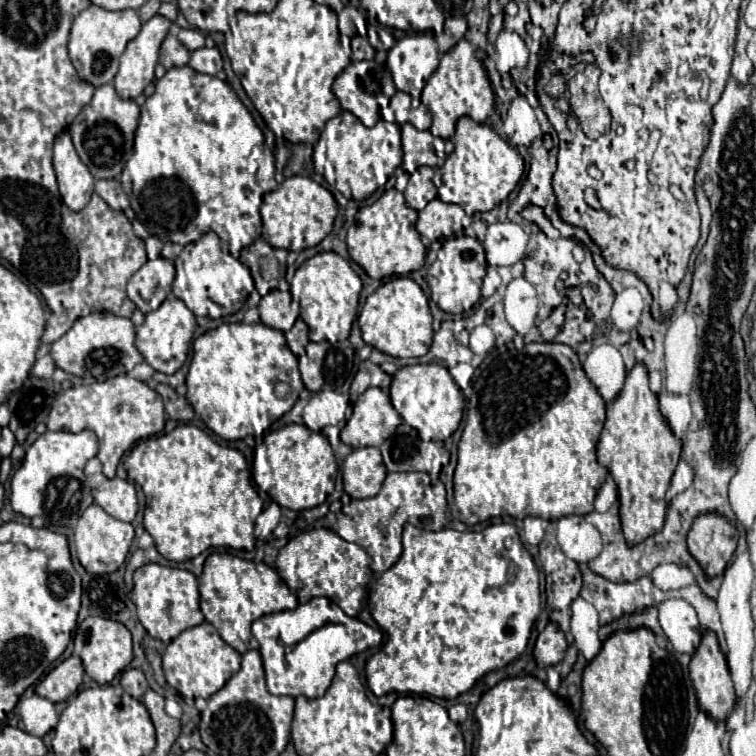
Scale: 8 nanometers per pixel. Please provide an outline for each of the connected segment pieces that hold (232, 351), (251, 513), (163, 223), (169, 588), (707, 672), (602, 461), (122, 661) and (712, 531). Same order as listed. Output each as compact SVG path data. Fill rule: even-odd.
M223 323L197 337L185 385L185 397L193 411L225 441L237 441L247 435L263 437L271 423L285 415L303 391L297 357L287 347L285 335L263 327L263 323ZM279 381L291 385L293 395L289 399L275 397L275 383Z
M179 425L171 433L139 441L123 465L129 477L143 487L147 497L143 527L155 539L155 547L165 559L175 563L187 561L209 547L233 547L247 551L255 547L253 525L257 515L263 511L263 499L251 485L251 473L241 451L217 445L213 437L195 425Z
M189 65L185 67L173 67L169 69L155 85L155 93L151 97L147 97L147 101L141 107L141 119L139 119L139 127L135 131L135 149L131 159L127 161L127 165L123 167L121 173L121 185L123 191L129 195L129 203L137 215L137 219L147 227L147 231L151 235L155 235L157 239L161 239L163 243L171 241L171 243L179 243L179 245L187 245L197 241L201 235L205 235L207 231L215 231L219 235L219 239L223 243L227 243L229 251L233 257L239 257L241 249L251 245L257 237L261 237L261 215L259 215L259 205L263 201L263 195L273 191L277 187L275 181L275 157L273 151L265 145L265 137L261 133L261 129L257 127L257 123L253 121L251 113L247 111L247 107L239 101L237 93L229 87L229 83L213 77L213 75L205 75L205 73L197 73L195 69L191 69Z
M147 563L135 571L133 584L133 601L137 617L151 637L169 643L181 631L205 621L199 609L199 589L197 577L193 573L177 567L163 567L159 563Z
M711 631L703 633L701 645L699 645L699 649L695 651L695 655L691 659L689 675L691 675L691 681L693 681L693 689L695 689L695 695L697 695L699 709L705 711L709 717L717 719L717 723L723 723L729 717L731 709L733 709L735 691L733 691L733 681L731 681L731 673L729 673L725 655L721 653L721 649L717 645L715 633L711 633Z
M637 363L631 373L625 379L625 387L623 391L615 397L615 401L609 403L607 407L607 421L605 427L601 431L601 439L597 443L597 459L599 465L603 465L615 485L617 485L617 493L619 493L619 519L621 519L621 527L623 527L623 535L625 541L635 545L641 543L643 539L655 535L655 531L663 529L665 523L665 511L667 511L667 501L665 501L665 493L669 489L671 483L671 475L679 463L679 455L681 455L681 441L673 435L673 431L669 429L669 425L665 423L661 411L659 411L659 403L657 403L657 395L651 393L649 389L649 377L647 371L641 363Z
M87 617L75 631L73 637L73 649L75 653L81 657L85 673L97 681L99 685L111 683L113 677L123 671L133 659L133 643L132 635L129 629L119 623L119 621L111 621L111 619L103 619L103 617Z
M699 515L687 535L689 553L711 579L721 575L737 547L737 529L721 515Z

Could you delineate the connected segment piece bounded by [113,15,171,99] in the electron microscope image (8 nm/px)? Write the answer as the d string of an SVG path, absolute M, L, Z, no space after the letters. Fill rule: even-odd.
M155 15L143 23L139 35L127 43L119 71L113 79L117 93L123 99L135 99L153 81L153 71L159 59L159 47L171 27L171 21L163 15Z

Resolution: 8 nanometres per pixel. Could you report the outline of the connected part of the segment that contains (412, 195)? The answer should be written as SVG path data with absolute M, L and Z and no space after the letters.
M419 167L409 177L409 185L403 195L405 195L407 205L413 207L415 211L425 209L425 205L437 197L437 189L435 189L431 177L433 177L433 169L429 169L429 167Z

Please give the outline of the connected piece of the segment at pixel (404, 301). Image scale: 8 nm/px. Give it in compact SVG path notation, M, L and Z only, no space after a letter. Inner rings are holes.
M395 277L371 293L359 315L363 341L391 357L421 357L429 351L433 329L431 311L425 293L409 277Z

